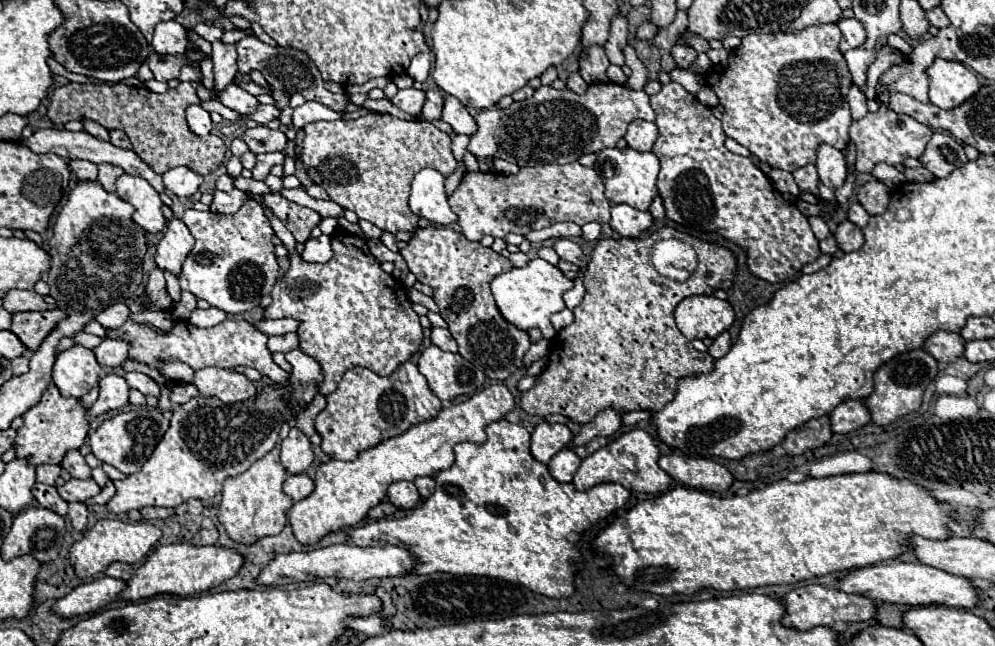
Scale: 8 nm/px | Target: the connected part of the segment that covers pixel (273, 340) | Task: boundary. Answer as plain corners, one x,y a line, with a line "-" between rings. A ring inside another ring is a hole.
287,333
287,335
279,335
279,337
269,337
267,339
267,349
271,353
275,351
281,351
281,353
287,353
291,349
297,349
297,333

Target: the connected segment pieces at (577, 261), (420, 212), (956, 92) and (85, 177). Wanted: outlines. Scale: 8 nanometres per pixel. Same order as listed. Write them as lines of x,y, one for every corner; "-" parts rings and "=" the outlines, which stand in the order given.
557,239
553,249
557,251
557,255
563,259
563,261
569,261
577,267
583,265
583,249
579,243
571,241
571,239
=
435,169
419,171
411,185
409,209
417,217
423,217
433,225
455,223
457,215
449,209
443,185
445,185
445,177
=
935,59
927,69
929,99
939,109
953,109
979,91
979,81
971,69
959,61
=
71,161
69,165
79,181
97,181
97,165
91,161

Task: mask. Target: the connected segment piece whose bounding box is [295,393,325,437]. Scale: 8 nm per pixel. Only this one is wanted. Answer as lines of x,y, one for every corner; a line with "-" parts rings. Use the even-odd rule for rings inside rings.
317,393
317,395
313,397
313,401
311,401
309,405
305,405
305,407
295,415
295,425
297,425
297,429
303,431
307,437
311,437
311,435
315,433
313,423
315,423
315,417
317,417
317,413
319,413
321,409
325,409
325,397

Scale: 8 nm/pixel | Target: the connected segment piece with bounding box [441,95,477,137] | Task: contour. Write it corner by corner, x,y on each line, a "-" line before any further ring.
453,95
445,97
445,105
443,105
443,117
445,123
451,125
453,133
463,133
463,135
475,135
477,133
477,123
475,119
469,115
469,111
461,105
461,101

